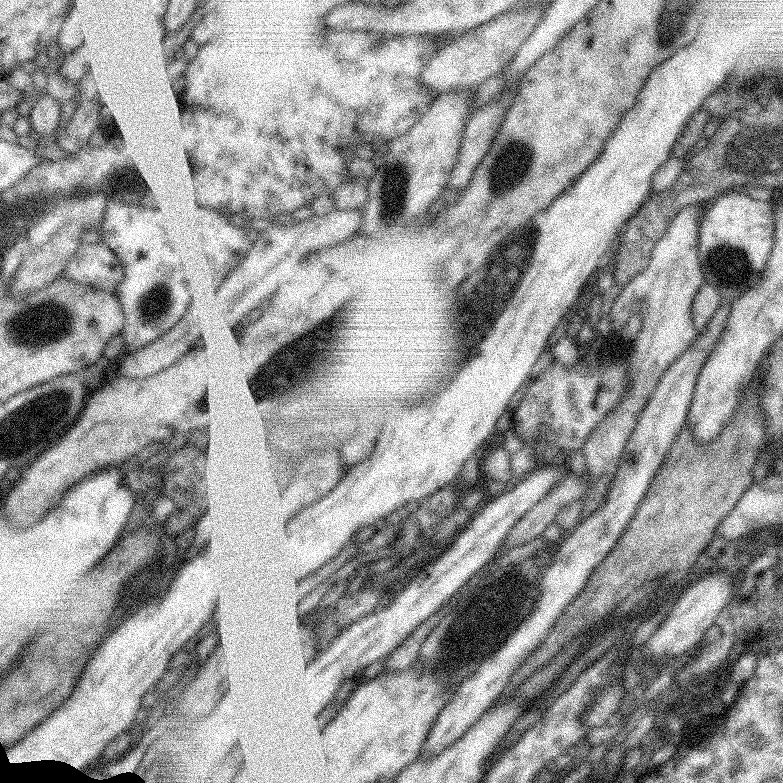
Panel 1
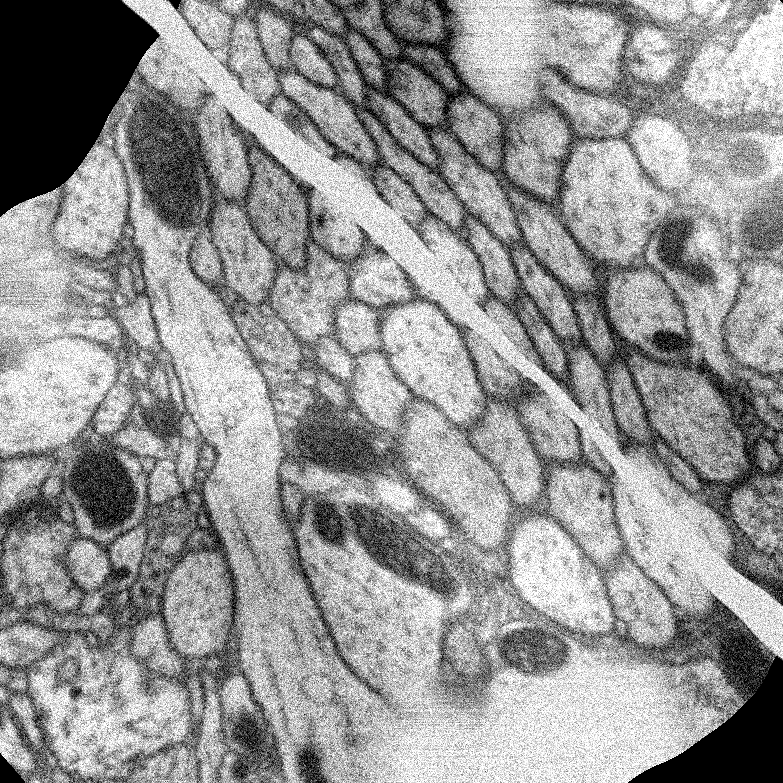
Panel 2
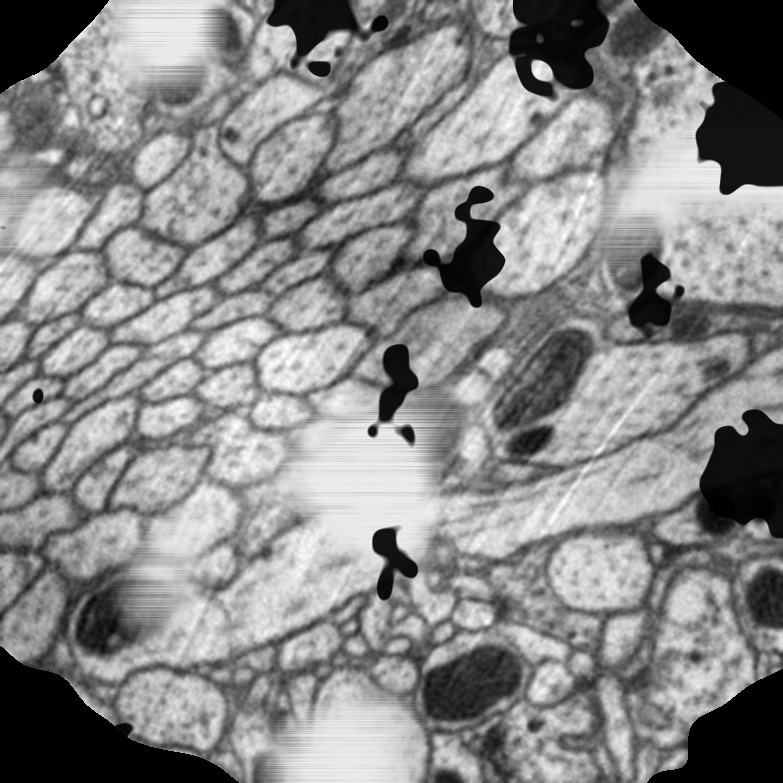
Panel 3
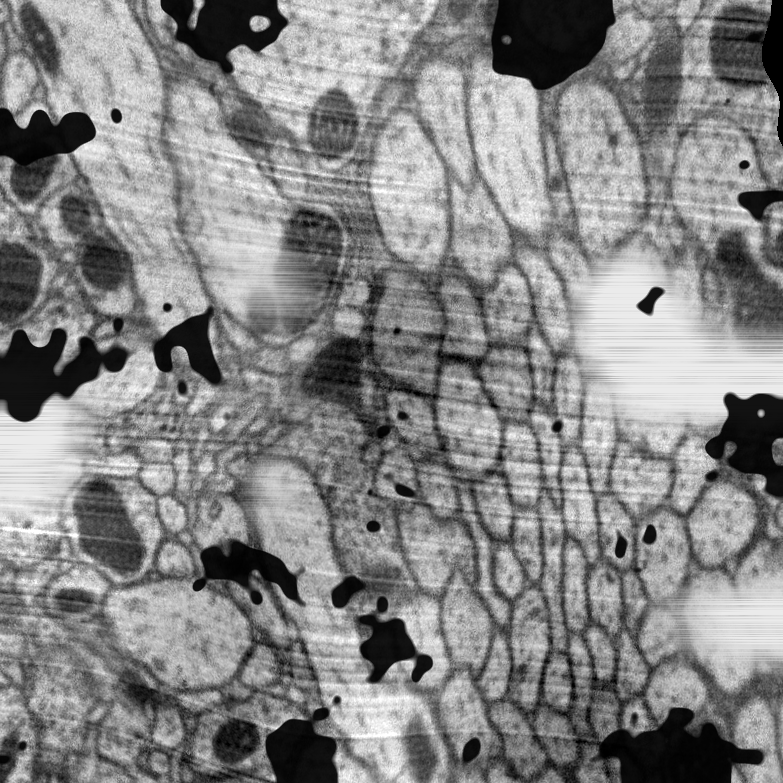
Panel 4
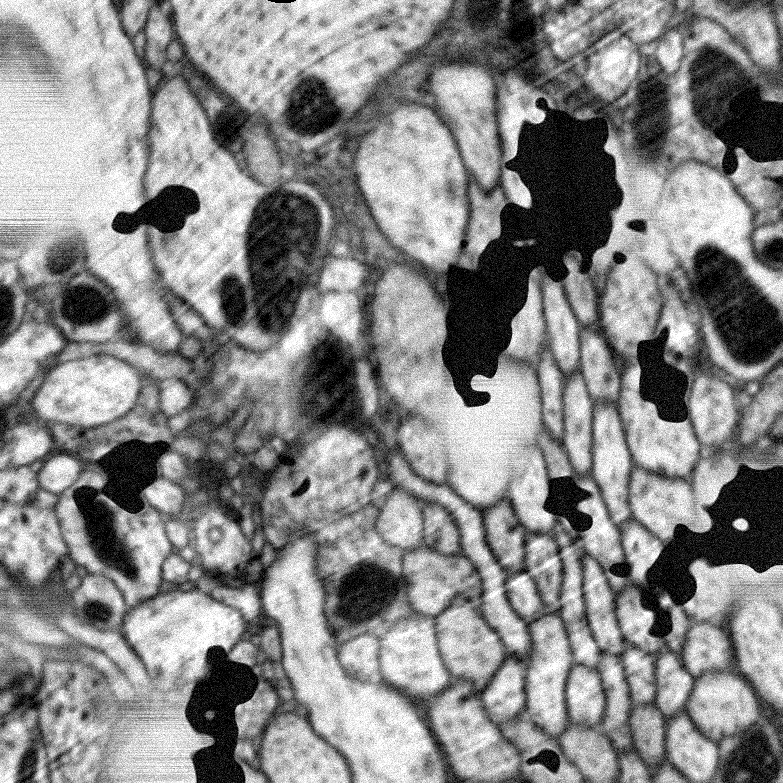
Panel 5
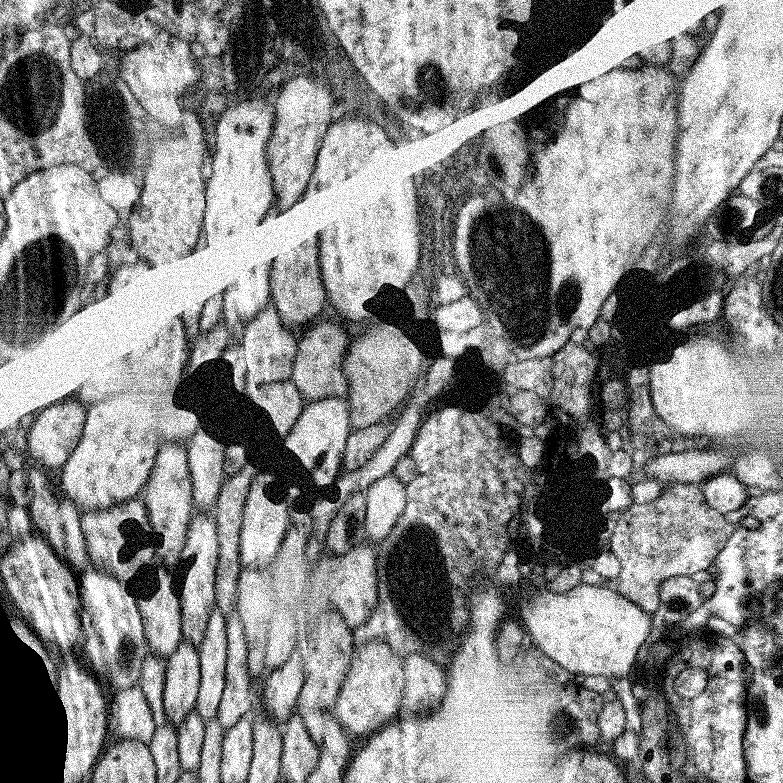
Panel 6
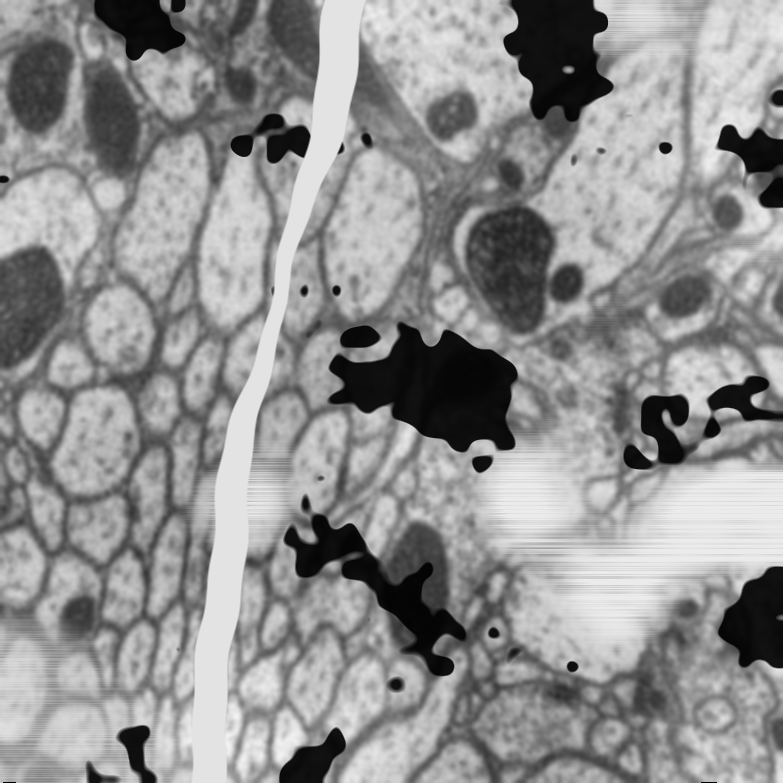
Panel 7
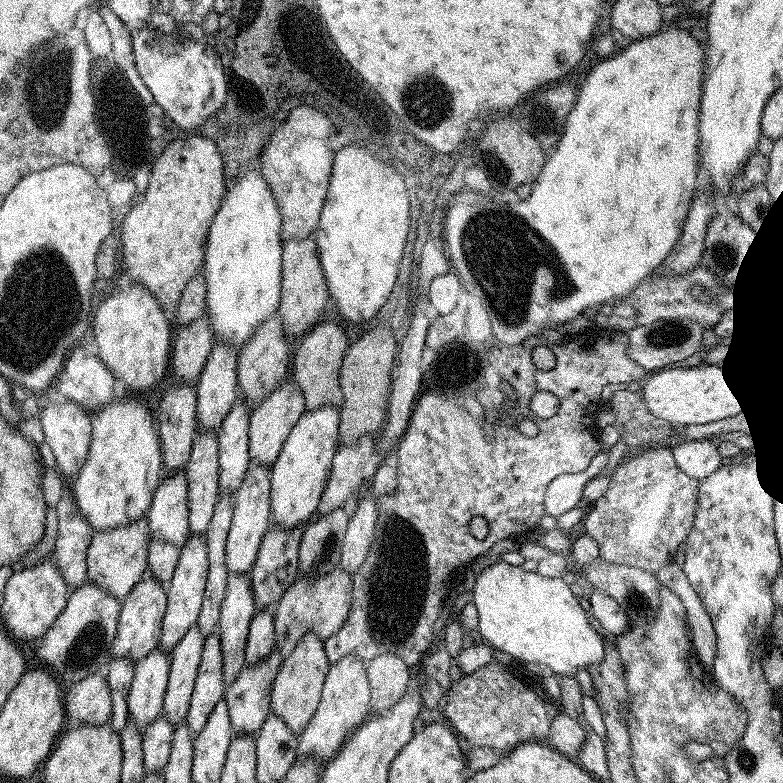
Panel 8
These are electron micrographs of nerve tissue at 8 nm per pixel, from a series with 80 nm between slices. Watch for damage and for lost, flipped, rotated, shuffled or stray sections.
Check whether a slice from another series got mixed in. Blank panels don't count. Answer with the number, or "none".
1

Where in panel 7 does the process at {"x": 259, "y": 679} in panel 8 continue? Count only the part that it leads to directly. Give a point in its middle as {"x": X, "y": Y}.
{"x": 262, "y": 687}

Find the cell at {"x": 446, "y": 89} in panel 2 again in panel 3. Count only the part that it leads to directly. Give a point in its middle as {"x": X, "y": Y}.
{"x": 45, "y": 338}

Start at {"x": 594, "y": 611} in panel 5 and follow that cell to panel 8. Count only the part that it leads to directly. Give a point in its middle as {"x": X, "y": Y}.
{"x": 185, "y": 659}

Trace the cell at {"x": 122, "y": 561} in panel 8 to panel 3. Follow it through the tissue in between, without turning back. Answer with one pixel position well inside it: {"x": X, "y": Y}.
{"x": 133, "y": 257}

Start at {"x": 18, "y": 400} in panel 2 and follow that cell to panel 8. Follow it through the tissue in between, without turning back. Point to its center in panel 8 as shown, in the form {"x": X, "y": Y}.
{"x": 524, "y": 615}

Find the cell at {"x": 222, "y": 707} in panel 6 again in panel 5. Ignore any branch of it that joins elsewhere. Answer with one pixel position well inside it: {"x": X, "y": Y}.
{"x": 585, "y": 653}

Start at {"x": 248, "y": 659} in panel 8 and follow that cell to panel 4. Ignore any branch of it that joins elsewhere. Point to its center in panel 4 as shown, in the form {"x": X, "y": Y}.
{"x": 508, "y": 575}

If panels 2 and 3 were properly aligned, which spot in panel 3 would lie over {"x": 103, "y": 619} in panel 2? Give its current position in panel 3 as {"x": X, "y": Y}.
{"x": 597, "y": 673}

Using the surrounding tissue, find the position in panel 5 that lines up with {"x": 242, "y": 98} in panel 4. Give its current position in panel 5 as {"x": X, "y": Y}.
{"x": 223, "y": 104}

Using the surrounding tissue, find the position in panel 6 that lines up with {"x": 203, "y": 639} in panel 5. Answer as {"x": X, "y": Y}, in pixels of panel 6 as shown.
{"x": 578, "y": 637}

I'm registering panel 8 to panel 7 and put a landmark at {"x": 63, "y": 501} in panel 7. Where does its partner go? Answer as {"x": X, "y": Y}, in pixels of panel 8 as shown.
{"x": 91, "y": 521}

